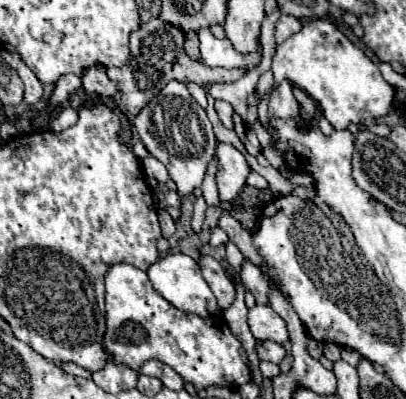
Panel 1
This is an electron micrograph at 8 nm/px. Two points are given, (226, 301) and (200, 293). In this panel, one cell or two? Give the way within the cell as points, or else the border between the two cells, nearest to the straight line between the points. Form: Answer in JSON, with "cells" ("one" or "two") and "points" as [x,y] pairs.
{"cells":"two","points":[[197,260],[199,267],[201,268],[203,279],[206,280],[208,286],[210,286],[211,288],[211,291],[214,293],[219,309]]}

